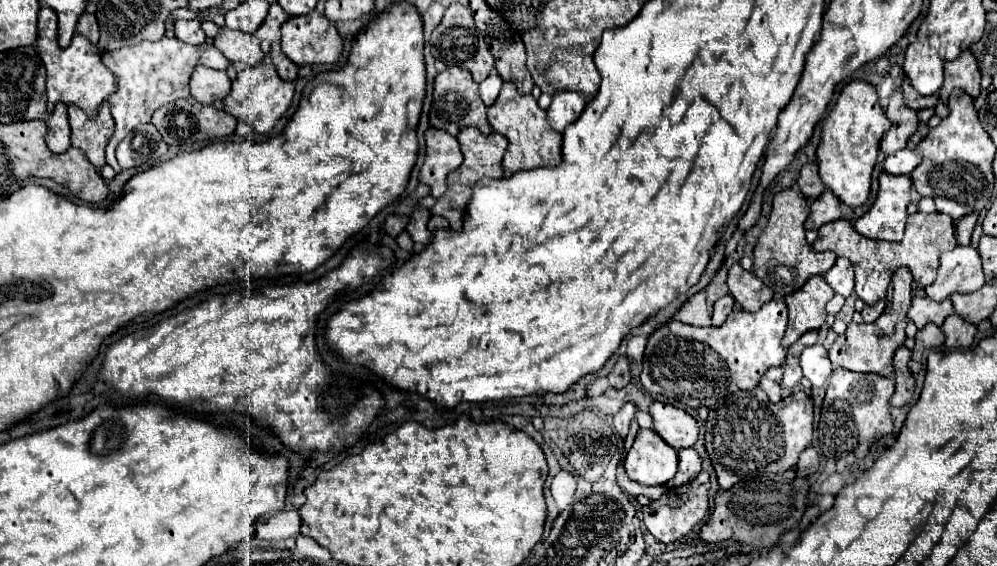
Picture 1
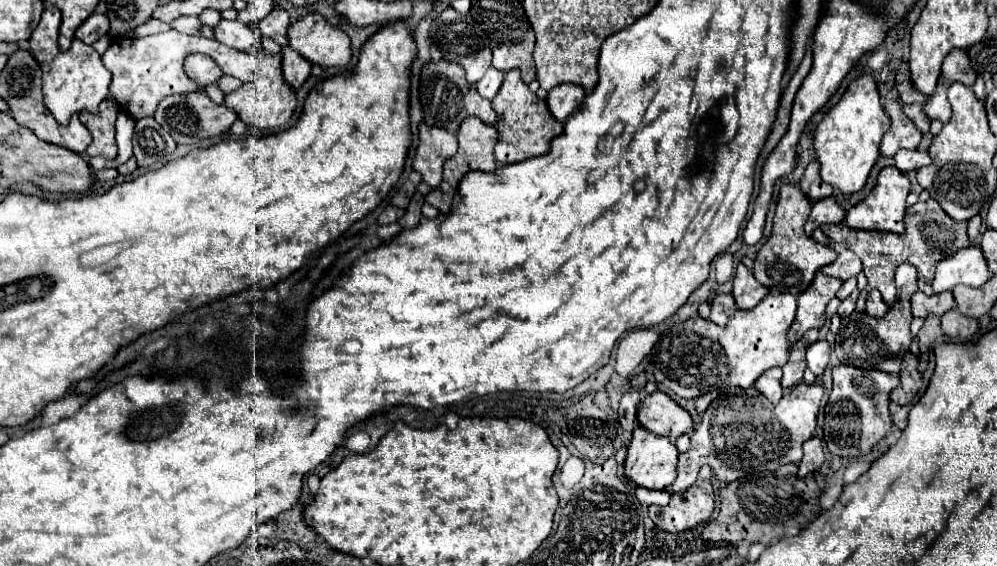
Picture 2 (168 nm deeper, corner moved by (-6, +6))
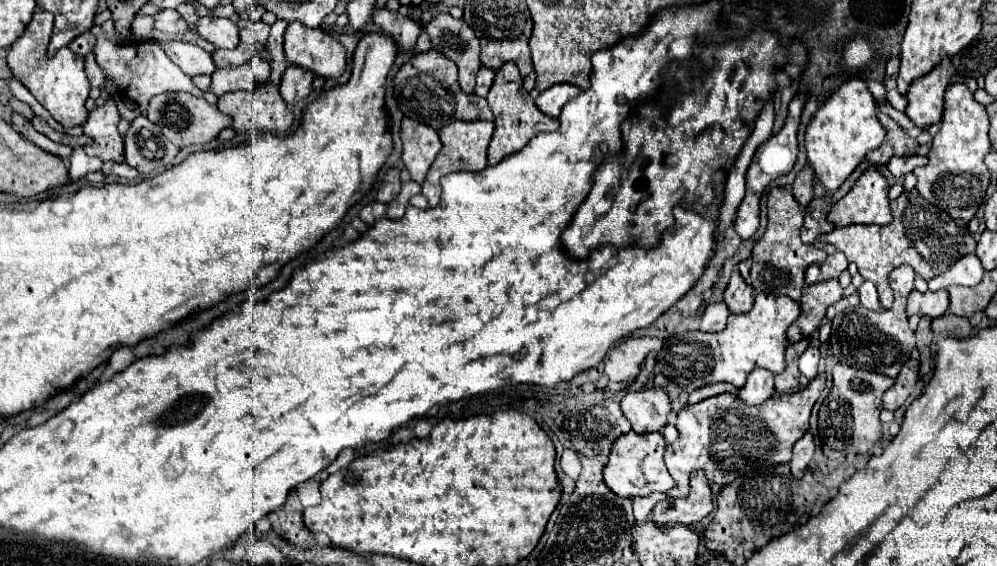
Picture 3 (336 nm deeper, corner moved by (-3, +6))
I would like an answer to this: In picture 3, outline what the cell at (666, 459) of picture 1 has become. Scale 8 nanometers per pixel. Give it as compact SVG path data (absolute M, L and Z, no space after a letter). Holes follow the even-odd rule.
M633 430L621 434L609 452L609 460L603 468L603 480L613 490L613 494L621 498L635 498L635 496L649 496L651 492L667 492L675 486L675 480L665 468L663 462L665 452L665 438L661 432L649 434L635 434Z

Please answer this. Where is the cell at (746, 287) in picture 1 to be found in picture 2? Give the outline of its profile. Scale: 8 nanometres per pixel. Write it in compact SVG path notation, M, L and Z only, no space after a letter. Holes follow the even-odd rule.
M738 264L736 276L734 276L734 290L732 290L732 296L734 296L738 308L742 308L742 310L754 308L762 298L768 296L768 292L770 290L754 278L750 268L746 268L744 264Z

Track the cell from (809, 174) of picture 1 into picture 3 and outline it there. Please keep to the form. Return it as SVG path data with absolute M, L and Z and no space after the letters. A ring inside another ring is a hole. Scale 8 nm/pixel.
M803 168L795 182L793 182L793 196L795 200L799 202L801 208L807 208L807 204L811 202L813 198L813 184L811 184L811 178L813 178L813 170L811 168Z

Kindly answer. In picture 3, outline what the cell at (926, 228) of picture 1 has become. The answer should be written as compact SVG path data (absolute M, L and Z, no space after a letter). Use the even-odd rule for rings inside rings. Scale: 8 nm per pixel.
M905 190L897 200L891 202L891 214L893 222L885 226L861 226L851 224L845 228L835 228L829 234L823 234L819 240L833 244L837 250L841 250L847 260L855 262L859 268L859 274L873 282L879 292L879 302L883 308L891 308L894 303L894 296L889 286L889 272L901 264L909 264L915 268L917 275L925 280L931 280L945 270L949 270L959 258L971 254L975 250L975 238L971 236L967 222L951 218L931 202L925 202L917 194L917 190Z

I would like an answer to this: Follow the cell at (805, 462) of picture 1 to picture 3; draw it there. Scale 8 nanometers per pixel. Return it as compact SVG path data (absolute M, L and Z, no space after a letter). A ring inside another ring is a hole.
M807 432L803 438L799 438L793 446L793 458L791 458L791 474L795 478L801 478L803 476L803 470L807 468L809 460L813 458L813 452L815 452L815 442L811 438L811 434Z

